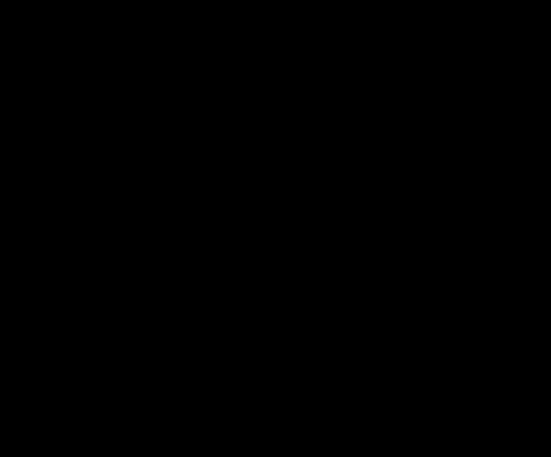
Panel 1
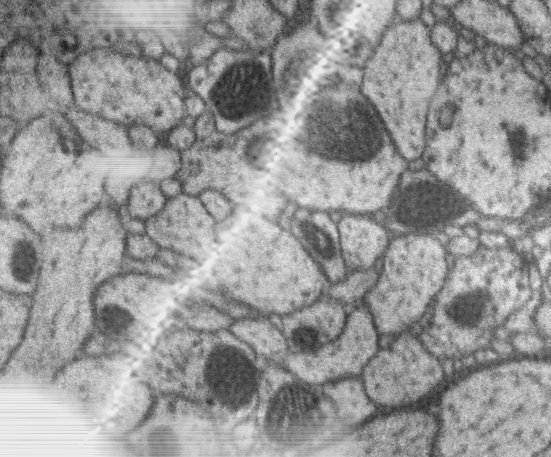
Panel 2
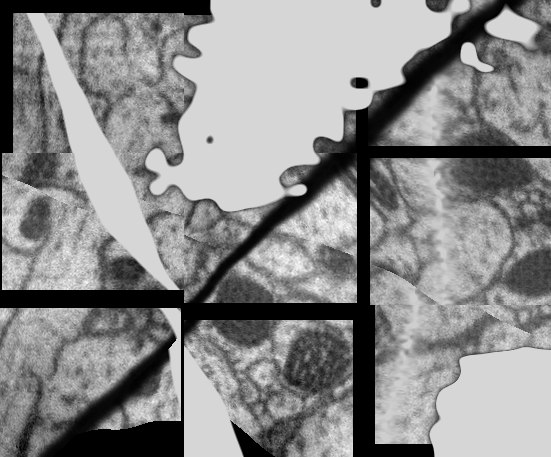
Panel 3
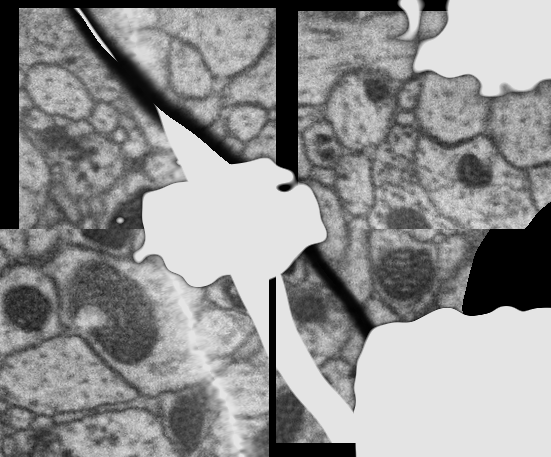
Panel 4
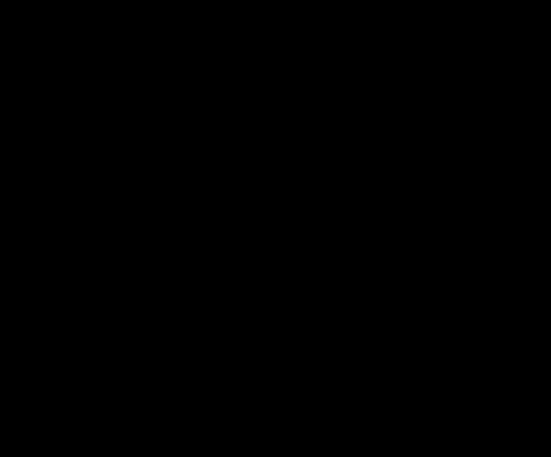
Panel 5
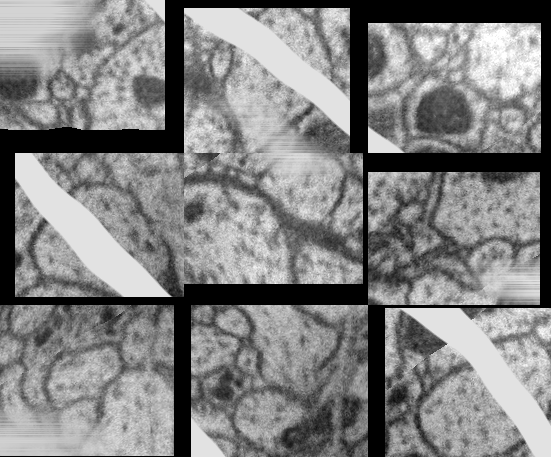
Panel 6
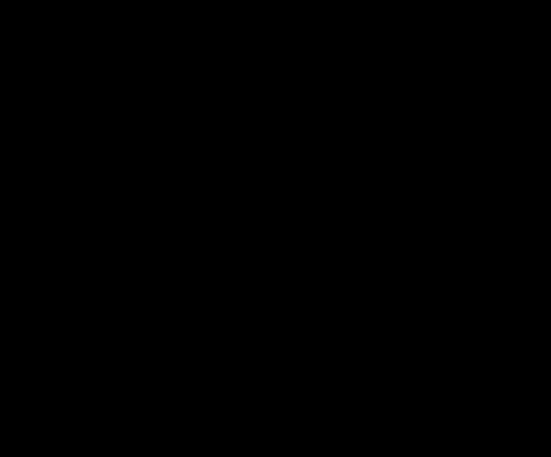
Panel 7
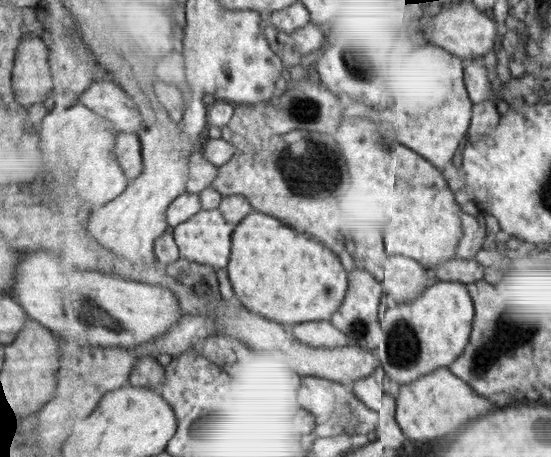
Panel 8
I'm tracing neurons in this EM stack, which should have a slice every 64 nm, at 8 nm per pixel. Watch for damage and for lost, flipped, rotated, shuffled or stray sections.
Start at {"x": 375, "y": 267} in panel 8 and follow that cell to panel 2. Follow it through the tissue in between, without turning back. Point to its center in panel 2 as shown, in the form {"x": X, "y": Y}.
{"x": 316, "y": 230}

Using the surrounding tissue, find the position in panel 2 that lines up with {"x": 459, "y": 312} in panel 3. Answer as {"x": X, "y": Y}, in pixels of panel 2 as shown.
{"x": 415, "y": 380}

